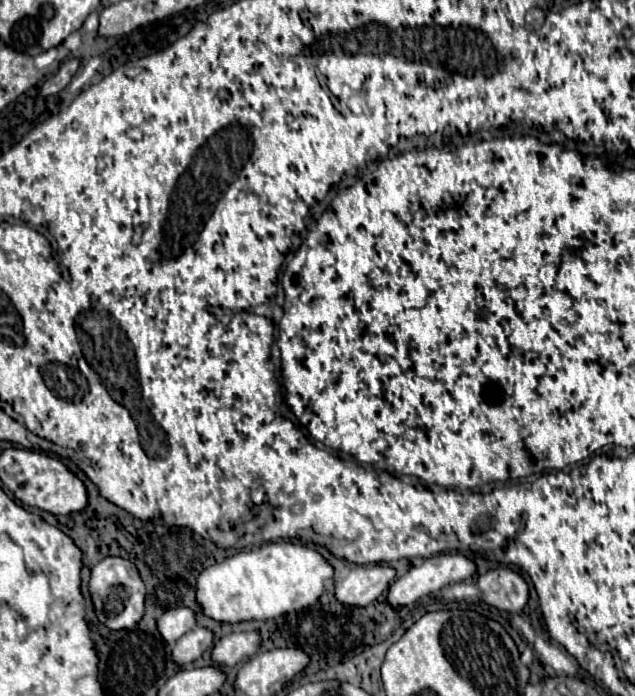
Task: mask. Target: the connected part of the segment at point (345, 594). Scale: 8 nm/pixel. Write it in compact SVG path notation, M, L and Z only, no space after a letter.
M379 564L377 566L355 566L347 578L335 584L335 598L337 602L347 604L347 606L367 606L389 588L393 578L395 578L395 570L389 566L379 566Z

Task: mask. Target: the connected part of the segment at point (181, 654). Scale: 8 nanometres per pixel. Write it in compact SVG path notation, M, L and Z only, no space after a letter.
M197 626L195 630L191 630L189 634L183 634L183 636L177 640L177 644L175 644L173 652L171 652L171 660L173 660L175 664L179 664L179 666L191 664L191 662L195 662L211 644L213 644L213 632L207 630L207 628L199 628L199 626Z

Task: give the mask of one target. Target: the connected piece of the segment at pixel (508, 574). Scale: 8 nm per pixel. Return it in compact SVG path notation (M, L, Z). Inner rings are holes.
M501 566L477 578L481 600L501 612L521 612L529 600L527 582L511 568Z

